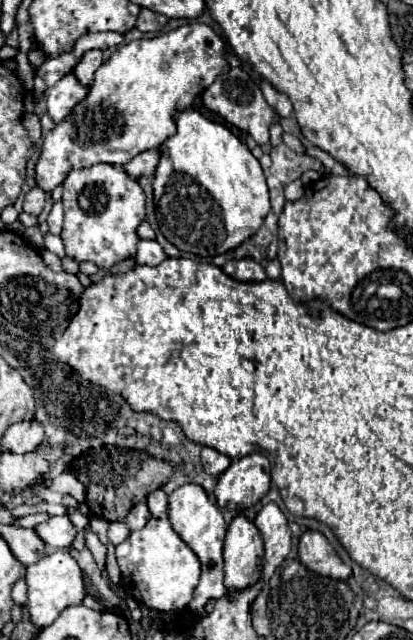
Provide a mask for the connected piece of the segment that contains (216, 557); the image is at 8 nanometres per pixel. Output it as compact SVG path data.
M195 483L181 485L169 493L167 515L169 515L169 521L175 529L175 533L197 553L197 557L201 561L201 579L195 589L195 597L189 605L189 611L191 611L193 619L205 617L207 615L203 609L205 603L211 597L219 599L225 595L225 585L223 585L223 541L225 541L225 533L227 533L225 519L223 519L219 507L215 503L211 503L205 489Z

